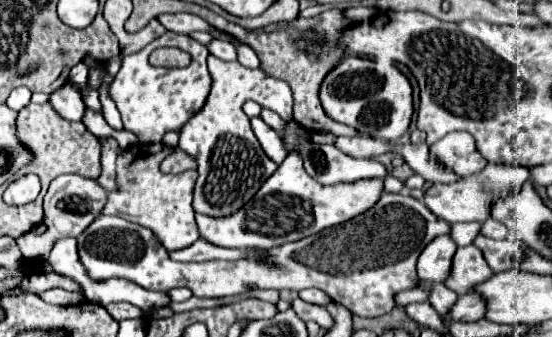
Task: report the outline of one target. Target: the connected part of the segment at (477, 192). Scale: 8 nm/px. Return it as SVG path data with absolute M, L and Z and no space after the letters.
M487 164L483 172L477 176L463 178L453 184L433 184L425 196L423 202L425 206L441 220L455 224L455 222L485 222L489 216L489 206L493 200L501 198L503 192L513 192L521 188L529 178L529 170L523 166L501 166L501 164Z

